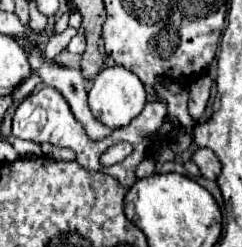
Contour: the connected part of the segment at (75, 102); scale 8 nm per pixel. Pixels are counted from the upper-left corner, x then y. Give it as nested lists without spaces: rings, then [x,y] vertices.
[[[18,37],[16,39],[20,45],[28,45],[30,47],[30,53],[28,53],[28,59],[30,59],[30,65],[32,65],[32,71],[36,71],[40,77],[42,77],[42,83],[58,89],[66,101],[70,103],[72,107],[72,113],[74,117],[84,125],[84,129],[88,131],[88,135],[92,139],[102,139],[106,135],[112,133],[112,129],[108,129],[106,125],[102,125],[92,113],[90,113],[90,107],[88,107],[88,97],[86,97],[86,85],[84,85],[84,79],[80,75],[80,71],[76,69],[68,69],[68,67],[60,67],[56,65],[54,61],[44,61],[42,59],[42,51],[38,49],[38,45],[34,43],[34,39],[22,39]]]

